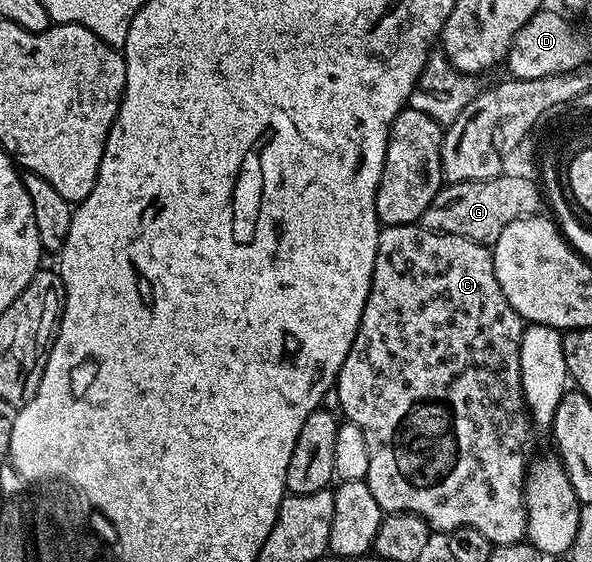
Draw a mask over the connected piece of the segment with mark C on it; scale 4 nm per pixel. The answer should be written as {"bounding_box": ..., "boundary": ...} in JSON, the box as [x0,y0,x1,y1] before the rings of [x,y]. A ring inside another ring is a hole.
{"bounding_box":[336,224,532,546],"boundary":[[[401,224],[400,226],[386,226],[378,233],[378,249],[376,250],[376,262],[372,270],[372,282],[368,290],[368,302],[364,302],[364,314],[360,318],[360,326],[356,330],[356,338],[352,342],[352,346],[348,350],[348,358],[344,358],[344,366],[340,366],[338,371],[338,379],[336,387],[339,392],[341,415],[347,421],[356,426],[360,426],[360,431],[364,434],[365,445],[368,450],[368,470],[365,477],[368,490],[372,490],[372,498],[376,498],[376,502],[382,507],[383,513],[391,512],[411,512],[420,518],[424,518],[424,522],[428,522],[428,526],[435,533],[449,534],[456,531],[457,528],[464,526],[472,526],[472,530],[480,530],[480,534],[484,534],[484,538],[488,538],[495,546],[499,544],[516,544],[519,543],[526,535],[526,478],[528,475],[528,463],[526,464],[526,455],[530,452],[530,428],[532,429],[532,421],[530,414],[526,409],[526,399],[522,393],[522,379],[520,378],[520,342],[522,341],[522,329],[524,321],[520,314],[516,314],[516,310],[512,310],[512,306],[508,302],[508,298],[504,298],[504,290],[500,290],[500,282],[496,282],[496,274],[494,273],[494,258],[491,249],[484,244],[477,244],[468,238],[460,238],[456,234],[444,234],[443,232],[433,232],[427,228],[423,228],[418,224]]]}

